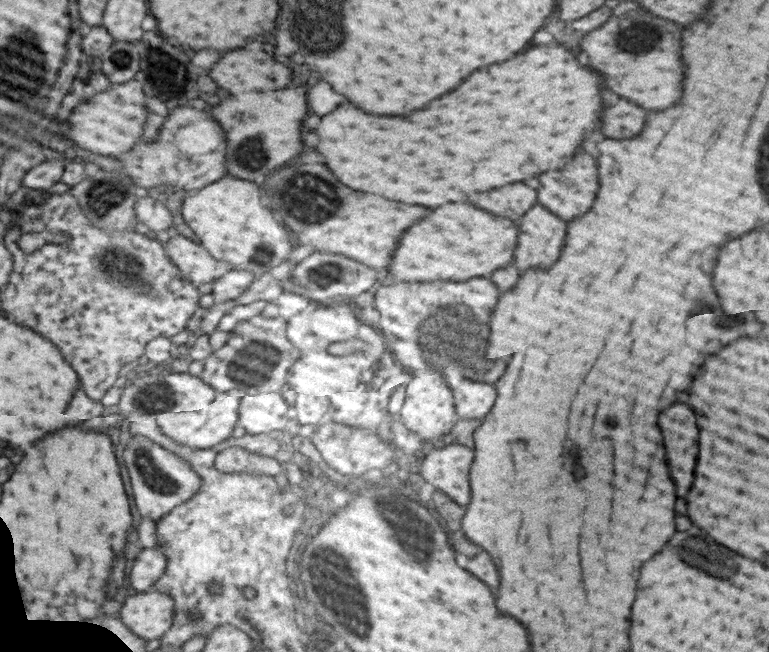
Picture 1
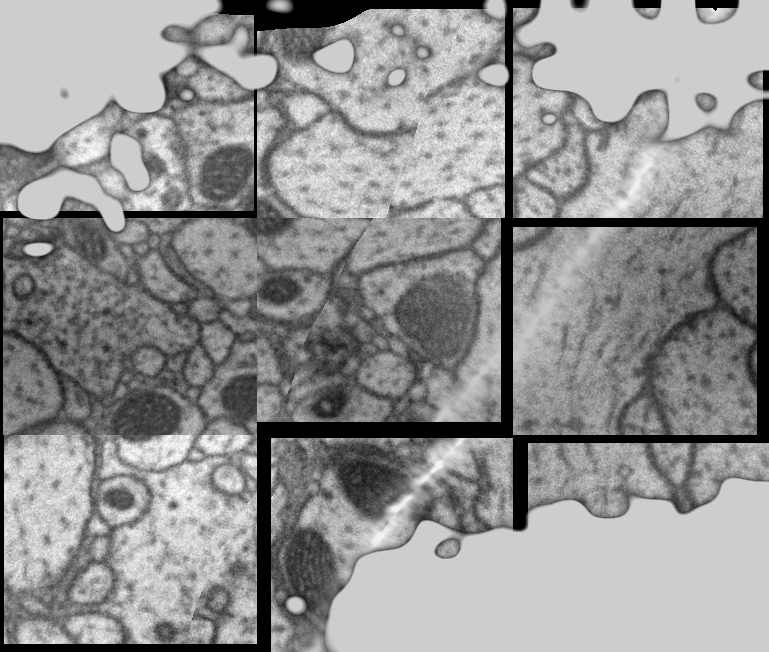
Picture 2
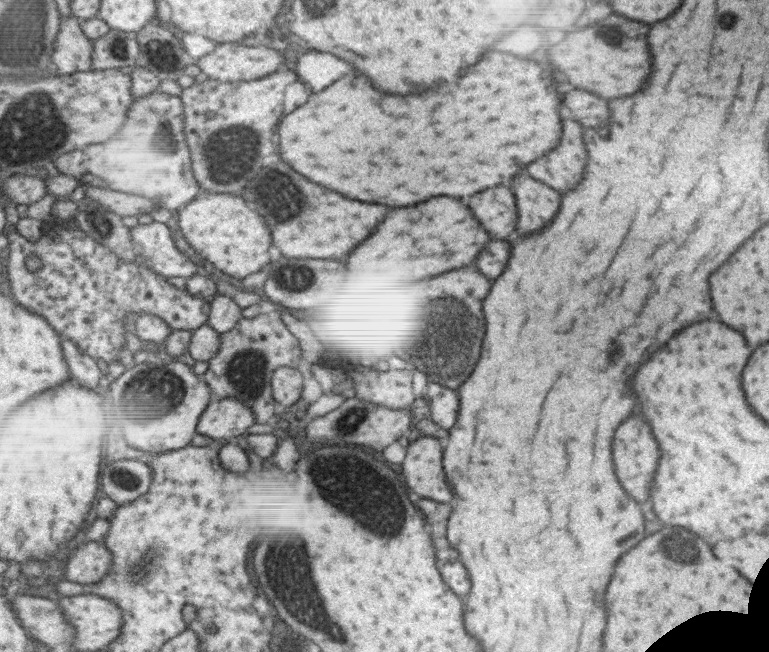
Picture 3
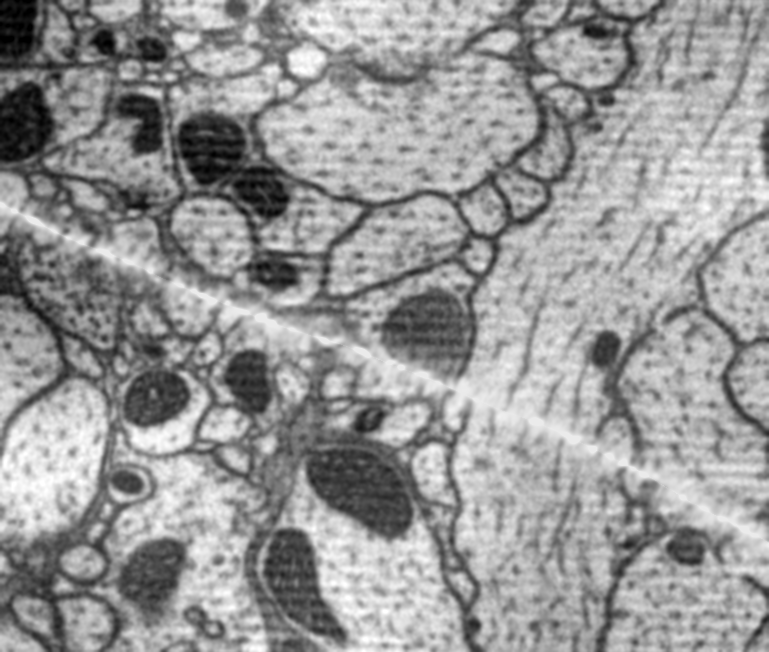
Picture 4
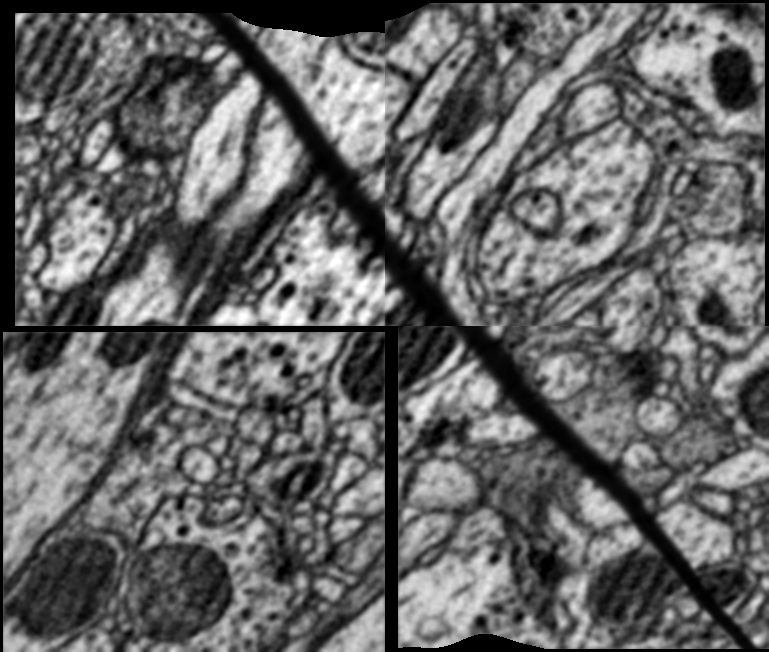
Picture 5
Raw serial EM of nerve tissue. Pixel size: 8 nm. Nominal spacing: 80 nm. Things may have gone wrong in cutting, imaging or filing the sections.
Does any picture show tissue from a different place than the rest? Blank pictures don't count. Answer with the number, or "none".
5

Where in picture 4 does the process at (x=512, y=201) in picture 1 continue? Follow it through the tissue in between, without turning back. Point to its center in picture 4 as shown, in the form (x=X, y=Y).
(x=483, y=208)

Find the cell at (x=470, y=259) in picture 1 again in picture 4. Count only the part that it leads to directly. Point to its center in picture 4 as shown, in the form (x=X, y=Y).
(x=393, y=240)

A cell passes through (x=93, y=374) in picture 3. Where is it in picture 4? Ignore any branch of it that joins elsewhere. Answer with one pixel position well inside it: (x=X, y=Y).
(x=77, y=355)

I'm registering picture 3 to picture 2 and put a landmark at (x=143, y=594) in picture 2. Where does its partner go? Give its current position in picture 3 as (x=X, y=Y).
(x=153, y=576)

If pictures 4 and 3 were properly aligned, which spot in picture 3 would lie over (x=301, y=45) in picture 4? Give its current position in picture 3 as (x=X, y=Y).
(x=309, y=49)

